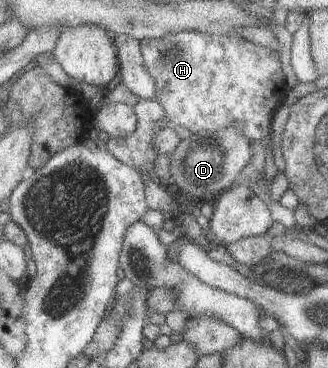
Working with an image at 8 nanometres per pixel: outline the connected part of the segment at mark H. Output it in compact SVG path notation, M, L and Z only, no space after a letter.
M195 31L169 33L165 38L142 40L141 51L158 84L157 102L165 108L174 125L185 127L191 134L235 127L253 141L255 156L244 170L248 186L268 204L274 221L296 232L299 225L295 212L274 202L270 184L264 185L261 178L268 156L264 150L268 128L290 92L280 54L242 38L236 31L222 37Z

